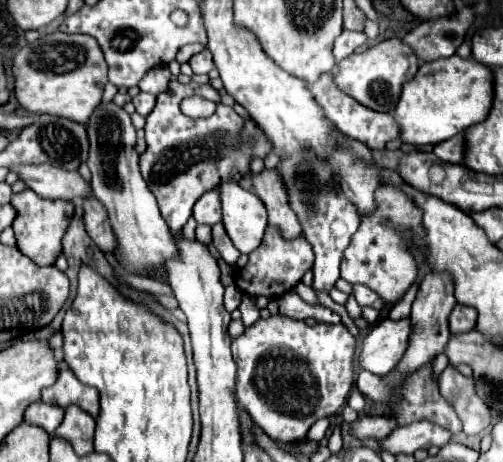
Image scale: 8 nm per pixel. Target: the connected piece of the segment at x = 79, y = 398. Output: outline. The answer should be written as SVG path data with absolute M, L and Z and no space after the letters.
M62 367L58 371L58 379L52 387L42 391L42 401L44 403L54 403L58 407L68 407L68 405L78 405L92 417L98 417L98 391L94 387L88 387L76 379L76 375L68 369Z

